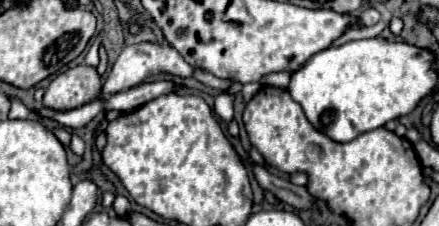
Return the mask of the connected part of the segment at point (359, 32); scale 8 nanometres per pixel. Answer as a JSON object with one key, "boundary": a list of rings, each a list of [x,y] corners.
{"boundary":[[[379,21],[376,25],[372,27],[359,27],[348,30],[342,38],[338,38],[338,40],[334,40],[332,42],[332,46],[340,46],[340,44],[344,44],[344,42],[348,42],[348,40],[360,40],[360,39],[368,39],[368,38],[376,38],[381,37],[382,31],[386,28],[385,21]]]}

